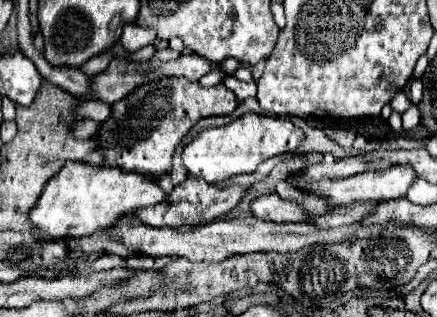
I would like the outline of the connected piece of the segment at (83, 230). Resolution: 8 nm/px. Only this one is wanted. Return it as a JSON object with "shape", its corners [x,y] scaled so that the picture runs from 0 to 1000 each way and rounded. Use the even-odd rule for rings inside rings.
{"shape":[[[153,511],[98,593],[94,625],[66,669],[80,707],[80,738],[98,751],[144,751],[144,744],[213,744],[231,738],[263,700],[332,650],[364,644],[378,606],[355,568],[327,568],[318,543],[281,543],[277,530],[245,530],[204,511]]]}

